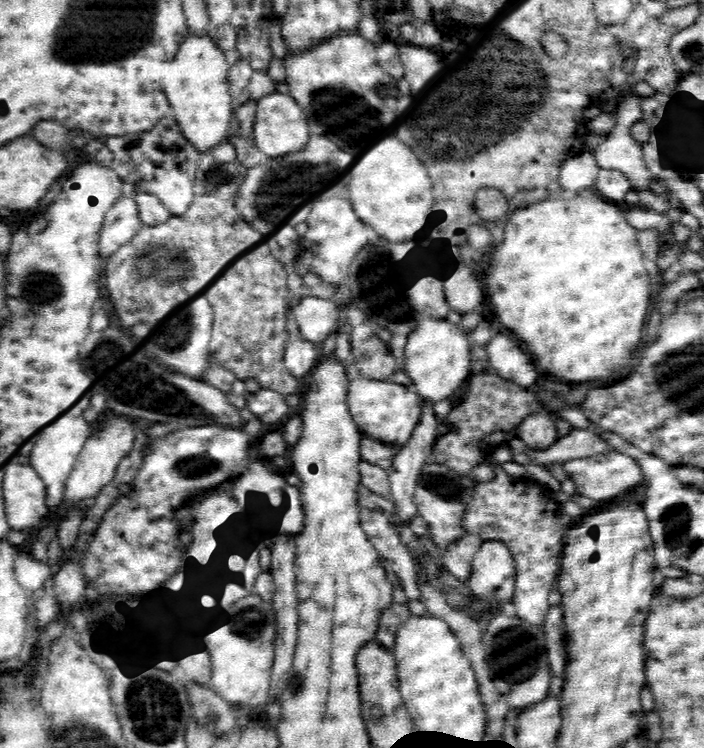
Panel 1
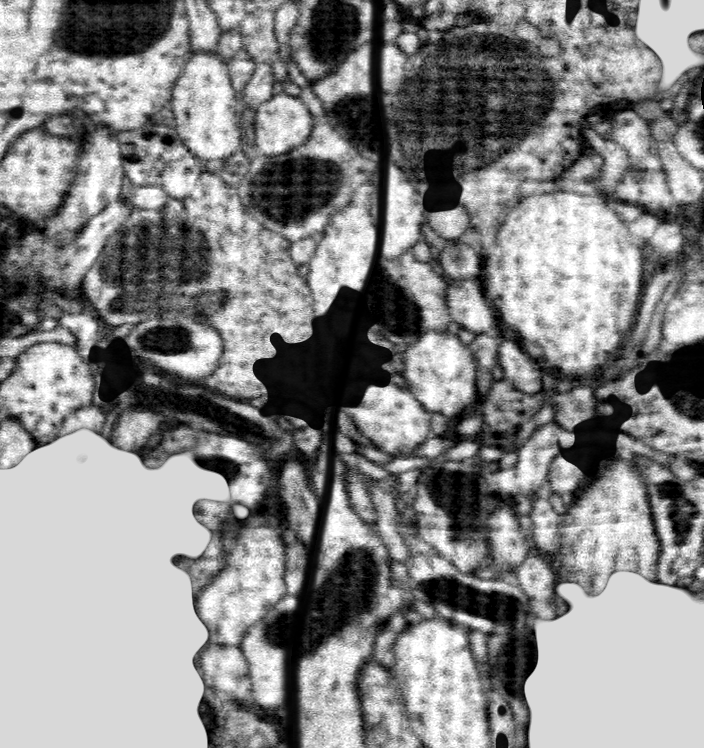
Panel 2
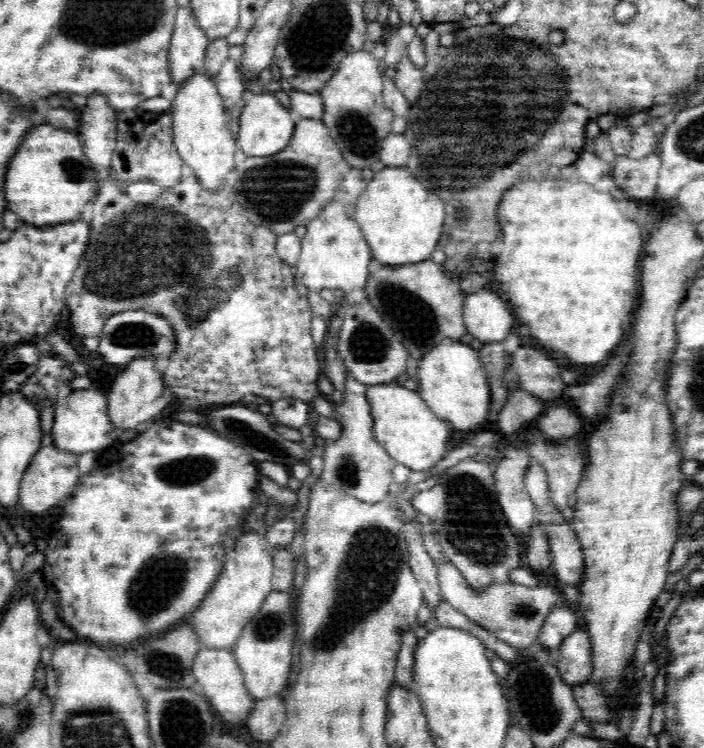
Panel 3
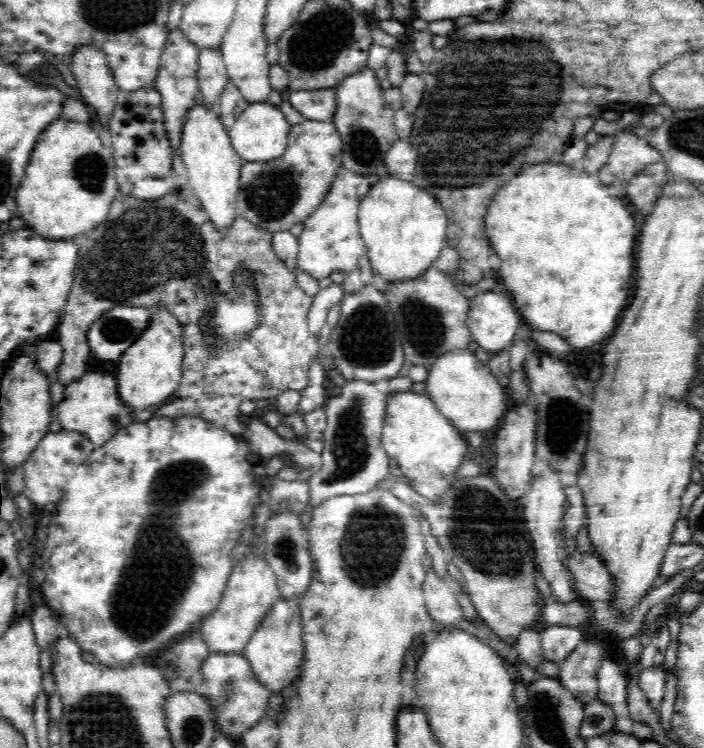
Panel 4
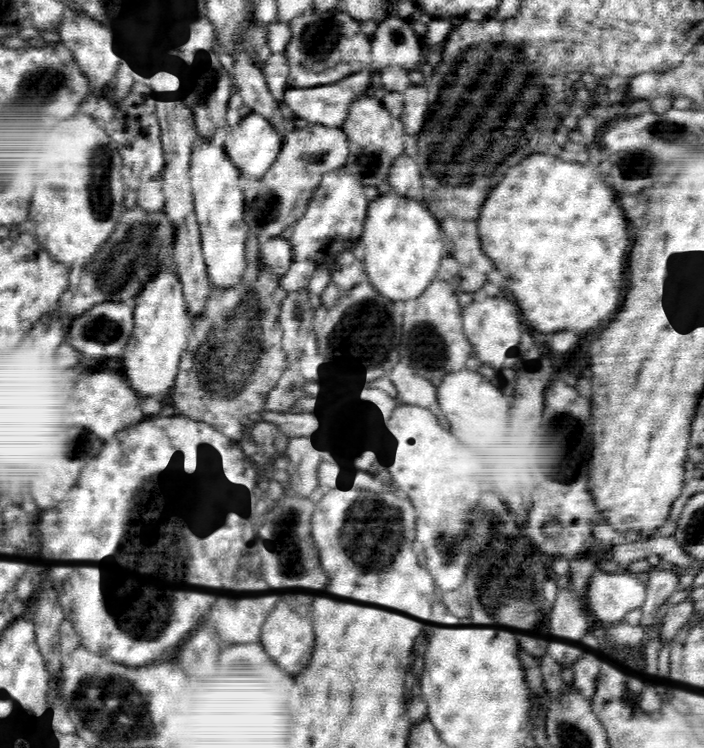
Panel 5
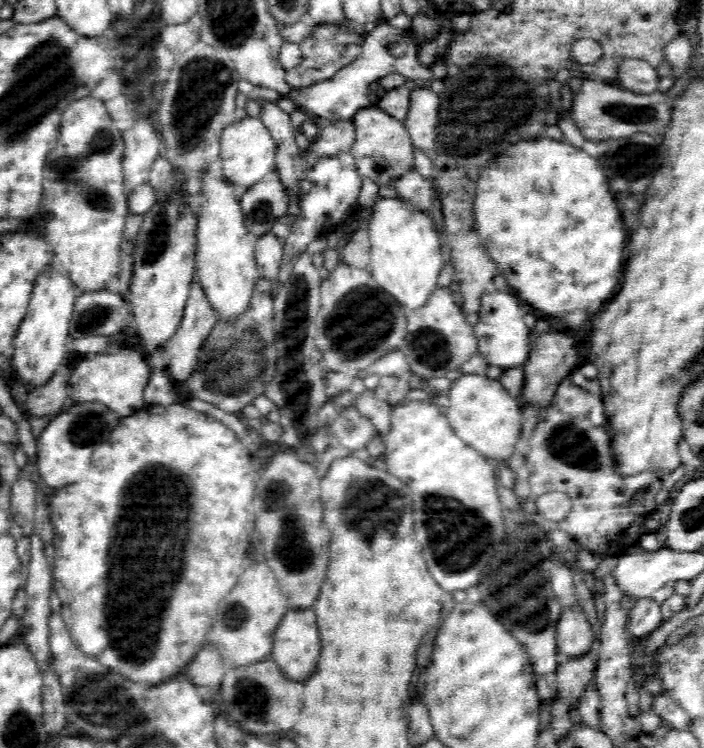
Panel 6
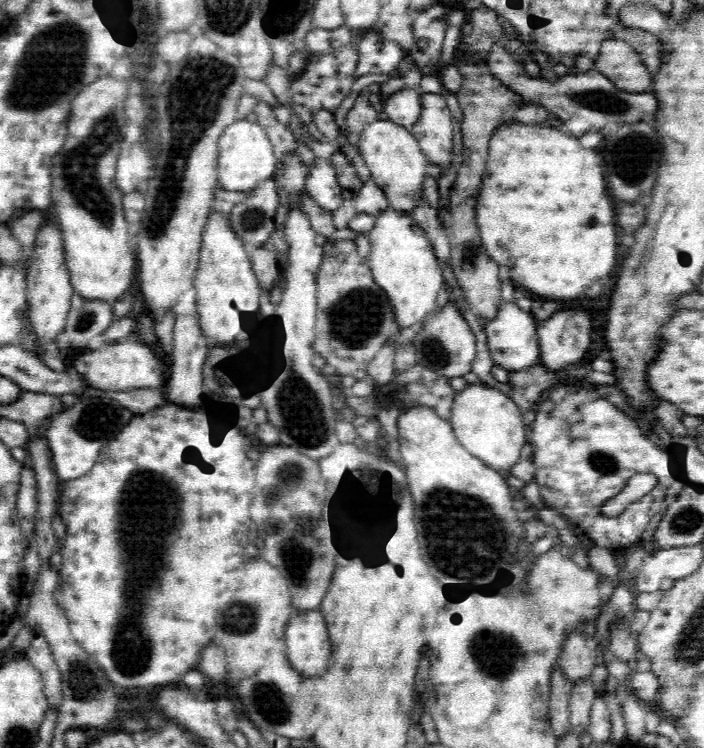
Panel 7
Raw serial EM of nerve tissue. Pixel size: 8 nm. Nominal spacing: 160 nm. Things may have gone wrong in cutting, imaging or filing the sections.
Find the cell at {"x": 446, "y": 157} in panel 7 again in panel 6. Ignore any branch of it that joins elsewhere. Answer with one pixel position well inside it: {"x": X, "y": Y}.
{"x": 423, "y": 119}

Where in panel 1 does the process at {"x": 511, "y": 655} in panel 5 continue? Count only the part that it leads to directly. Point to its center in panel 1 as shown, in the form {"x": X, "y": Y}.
{"x": 440, "y": 690}

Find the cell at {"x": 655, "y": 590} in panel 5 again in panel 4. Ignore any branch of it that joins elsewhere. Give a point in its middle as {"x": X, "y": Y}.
{"x": 679, "y": 557}

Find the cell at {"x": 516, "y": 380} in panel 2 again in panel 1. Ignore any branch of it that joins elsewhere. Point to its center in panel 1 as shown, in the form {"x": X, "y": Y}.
{"x": 509, "y": 361}

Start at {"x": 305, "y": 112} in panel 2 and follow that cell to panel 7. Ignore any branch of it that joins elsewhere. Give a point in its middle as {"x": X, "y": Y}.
{"x": 246, "y": 158}

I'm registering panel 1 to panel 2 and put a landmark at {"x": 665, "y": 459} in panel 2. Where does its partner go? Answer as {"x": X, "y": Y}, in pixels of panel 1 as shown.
{"x": 669, "y": 457}

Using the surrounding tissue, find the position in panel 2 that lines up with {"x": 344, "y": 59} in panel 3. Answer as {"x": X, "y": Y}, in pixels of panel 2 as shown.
{"x": 362, "y": 61}

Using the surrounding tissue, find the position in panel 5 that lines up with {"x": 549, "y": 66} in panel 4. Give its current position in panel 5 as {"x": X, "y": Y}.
{"x": 548, "y": 70}

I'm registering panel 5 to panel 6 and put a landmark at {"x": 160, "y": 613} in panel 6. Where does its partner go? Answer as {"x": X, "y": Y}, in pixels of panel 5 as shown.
{"x": 163, "y": 598}

